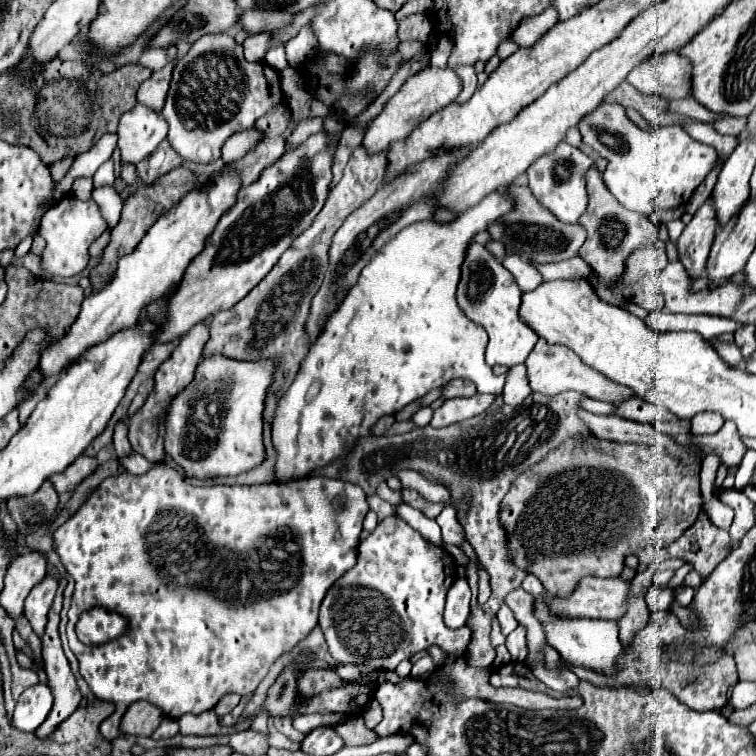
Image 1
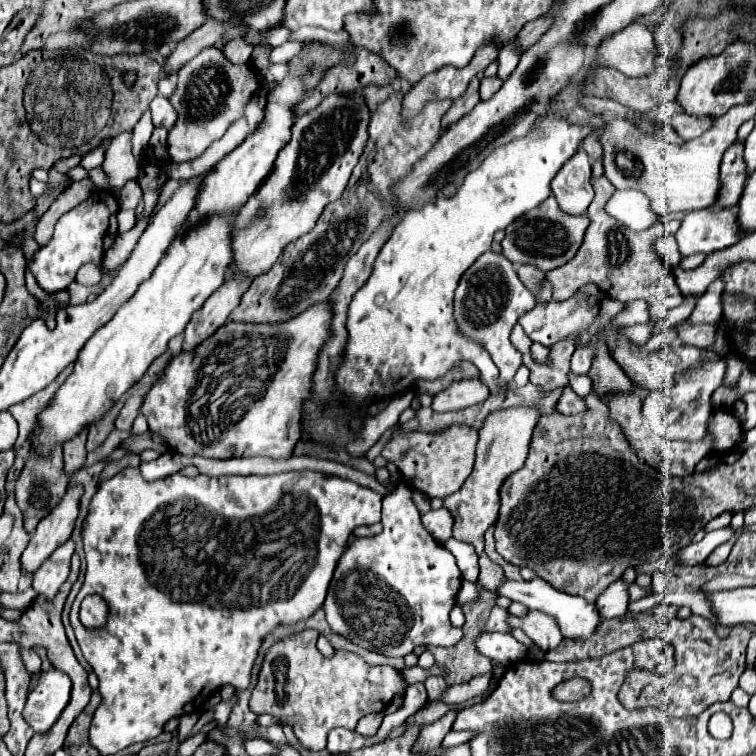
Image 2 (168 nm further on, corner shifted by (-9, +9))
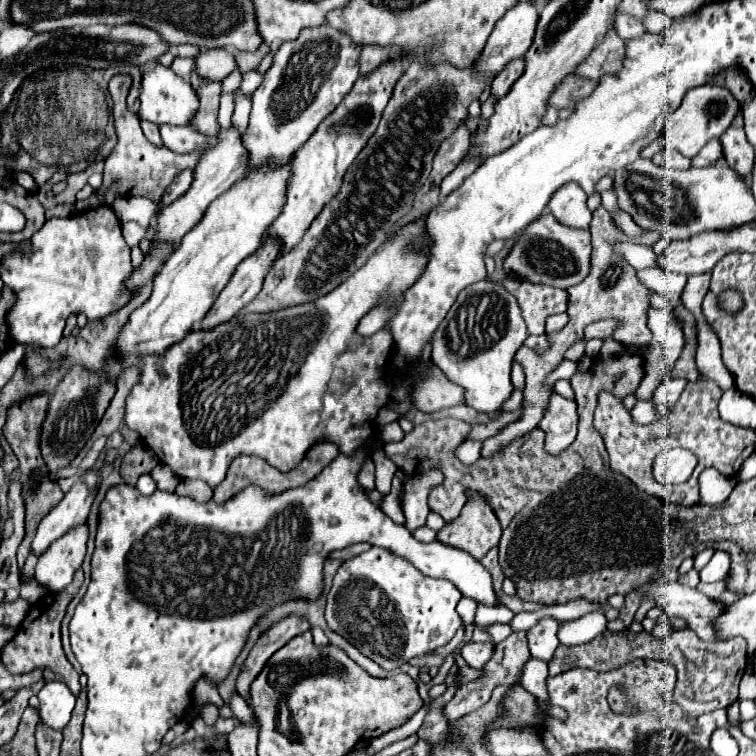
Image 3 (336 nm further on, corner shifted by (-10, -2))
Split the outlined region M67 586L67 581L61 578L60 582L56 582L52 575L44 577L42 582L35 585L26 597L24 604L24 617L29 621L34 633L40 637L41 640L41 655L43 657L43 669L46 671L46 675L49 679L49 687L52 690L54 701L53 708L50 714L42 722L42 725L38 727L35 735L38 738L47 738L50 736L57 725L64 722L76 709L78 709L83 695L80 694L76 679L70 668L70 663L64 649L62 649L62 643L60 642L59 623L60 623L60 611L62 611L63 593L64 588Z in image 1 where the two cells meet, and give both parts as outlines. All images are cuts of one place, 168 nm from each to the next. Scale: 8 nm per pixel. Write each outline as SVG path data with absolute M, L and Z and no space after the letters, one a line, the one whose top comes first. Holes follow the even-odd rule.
M52 575L44 577L42 582L35 585L26 597L24 604L24 617L29 621L34 633L38 636L44 634L48 624L48 613L57 591L58 582Z
M61 578L61 581L58 582L57 591L55 593L55 597L53 599L52 606L50 608L50 612L48 613L48 624L46 625L46 629L44 630L44 634L40 637L41 640L41 655L43 657L43 669L46 671L46 675L49 679L49 687L52 690L54 701L53 708L50 711L50 714L46 719L42 722L42 725L38 727L35 735L38 738L47 738L50 736L57 725L64 722L66 718L68 718L76 709L78 709L80 702L82 701L83 695L80 694L78 686L76 684L76 679L72 673L70 668L70 663L68 662L68 658L66 654L64 654L64 649L62 649L62 643L60 642L60 634L59 634L59 623L60 623L60 611L62 611L63 604L63 593L64 588L67 586L67 581L64 578Z

